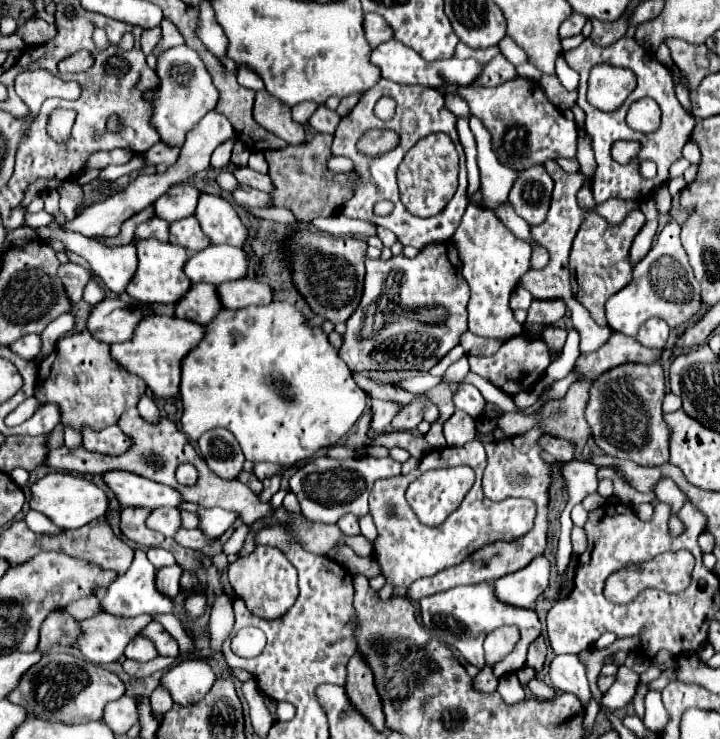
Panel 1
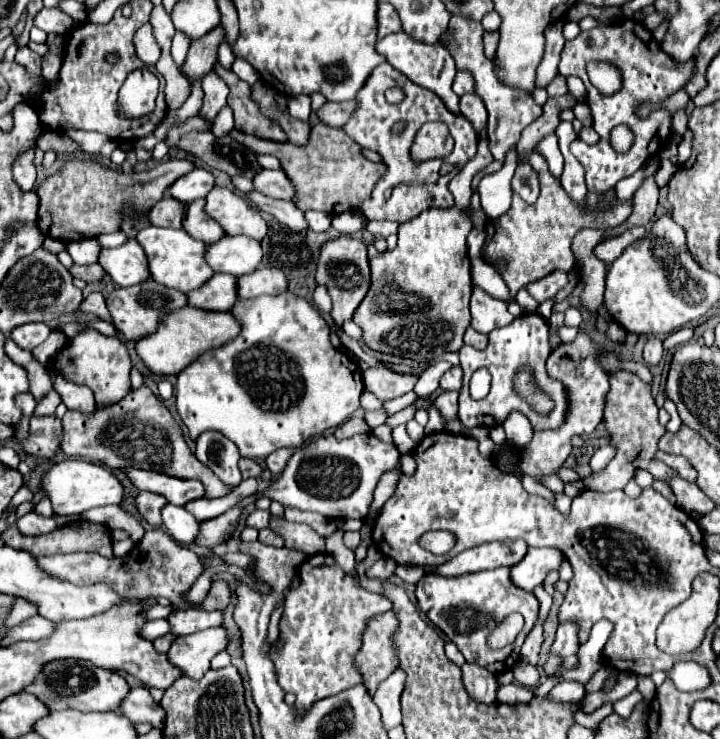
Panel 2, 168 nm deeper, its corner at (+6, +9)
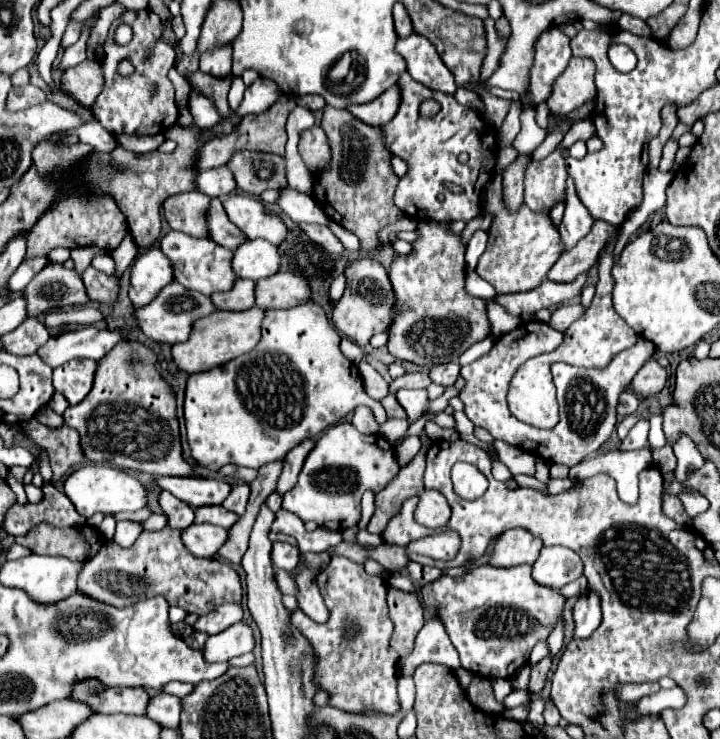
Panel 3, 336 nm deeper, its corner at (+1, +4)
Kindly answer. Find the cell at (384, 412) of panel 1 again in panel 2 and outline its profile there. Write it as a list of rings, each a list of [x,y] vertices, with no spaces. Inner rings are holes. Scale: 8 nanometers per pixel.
[[[366,369],[362,373],[362,379],[366,391],[374,393],[380,401],[390,401],[408,393],[410,387],[414,387],[418,381],[418,377],[398,375],[388,369]]]

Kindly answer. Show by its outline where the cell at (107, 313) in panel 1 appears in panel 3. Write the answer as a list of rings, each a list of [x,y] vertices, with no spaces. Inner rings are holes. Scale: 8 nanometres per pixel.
[[[171,282],[169,286],[165,286],[161,290],[161,294],[149,304],[143,306],[135,312],[137,324],[139,328],[145,332],[145,336],[149,336],[155,342],[165,342],[165,344],[179,344],[185,342],[193,330],[195,320],[203,318],[205,314],[213,314],[217,308],[211,302],[209,296],[199,294],[195,290],[187,290],[185,286],[179,286],[179,282]]]

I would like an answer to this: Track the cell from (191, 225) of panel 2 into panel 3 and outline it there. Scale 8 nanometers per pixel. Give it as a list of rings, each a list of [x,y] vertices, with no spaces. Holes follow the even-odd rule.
[[[217,198],[211,202],[211,208],[209,208],[209,234],[217,244],[229,250],[237,250],[237,246],[247,240],[247,236],[227,218],[221,206],[221,200]]]

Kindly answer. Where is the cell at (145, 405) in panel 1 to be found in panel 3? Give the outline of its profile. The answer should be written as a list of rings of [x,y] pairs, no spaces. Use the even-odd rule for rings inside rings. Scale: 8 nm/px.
[[[127,234],[121,244],[112,253],[112,258],[116,264],[116,271],[114,276],[121,278],[125,270],[130,266],[134,258],[138,254],[138,247],[130,234]]]

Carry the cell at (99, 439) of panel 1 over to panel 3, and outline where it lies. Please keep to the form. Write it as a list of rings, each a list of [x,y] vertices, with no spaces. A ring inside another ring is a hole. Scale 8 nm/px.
[[[77,358],[63,365],[61,369],[53,370],[53,386],[57,392],[61,392],[69,404],[79,404],[91,390],[93,386],[93,376],[97,370],[97,362],[89,360],[89,358]]]

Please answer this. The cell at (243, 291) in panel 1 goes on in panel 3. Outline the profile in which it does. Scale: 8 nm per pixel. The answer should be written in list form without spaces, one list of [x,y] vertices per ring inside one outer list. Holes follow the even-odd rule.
[[[277,272],[257,282],[259,308],[293,308],[311,300],[309,284],[291,272]]]

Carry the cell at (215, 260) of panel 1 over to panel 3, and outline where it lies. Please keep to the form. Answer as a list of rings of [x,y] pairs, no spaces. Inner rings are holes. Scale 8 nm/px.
[[[263,238],[247,240],[235,250],[233,256],[233,270],[237,272],[239,278],[261,280],[271,274],[277,274],[279,266],[281,266],[281,256],[277,246]]]

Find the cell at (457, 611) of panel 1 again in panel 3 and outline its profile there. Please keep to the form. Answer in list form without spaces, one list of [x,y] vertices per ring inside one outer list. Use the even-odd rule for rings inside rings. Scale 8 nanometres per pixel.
[[[489,564],[479,566],[461,578],[443,576],[435,582],[429,582],[419,592],[427,606],[439,610],[445,630],[455,650],[459,652],[461,666],[483,678],[511,678],[521,666],[525,666],[533,646],[539,640],[545,640],[553,632],[557,620],[563,618],[563,606],[565,606],[565,596],[561,596],[559,590],[539,586],[533,580],[529,564],[511,568],[495,568]]]

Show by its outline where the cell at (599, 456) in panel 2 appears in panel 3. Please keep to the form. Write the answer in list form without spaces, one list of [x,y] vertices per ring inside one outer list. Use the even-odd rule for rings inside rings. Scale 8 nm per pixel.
[[[641,418],[627,434],[627,438],[621,442],[621,450],[637,450],[647,446],[647,432],[649,432],[649,420]]]

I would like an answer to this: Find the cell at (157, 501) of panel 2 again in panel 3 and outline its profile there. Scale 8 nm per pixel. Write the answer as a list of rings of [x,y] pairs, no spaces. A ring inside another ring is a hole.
[[[161,492],[161,498],[159,498],[159,504],[161,504],[161,510],[169,516],[169,526],[171,528],[187,528],[193,524],[193,510],[191,506],[187,506],[185,502],[181,502],[179,498],[175,498],[171,492]]]

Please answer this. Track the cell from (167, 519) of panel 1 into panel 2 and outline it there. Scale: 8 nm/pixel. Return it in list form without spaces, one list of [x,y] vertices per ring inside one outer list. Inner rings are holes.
[[[164,505],[162,507],[162,521],[168,529],[168,535],[174,537],[178,543],[192,543],[198,533],[198,521],[178,505]]]

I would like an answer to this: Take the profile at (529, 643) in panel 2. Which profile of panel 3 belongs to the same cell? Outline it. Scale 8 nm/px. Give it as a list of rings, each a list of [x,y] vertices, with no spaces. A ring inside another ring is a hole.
[[[543,658],[543,660],[531,670],[531,680],[529,680],[529,686],[527,686],[527,694],[529,694],[529,696],[537,696],[537,694],[543,692],[549,670],[551,670],[551,660],[549,660],[549,658]]]

